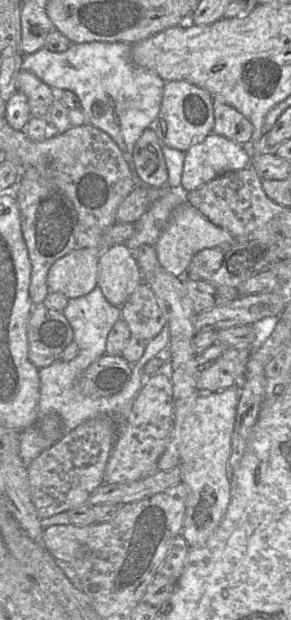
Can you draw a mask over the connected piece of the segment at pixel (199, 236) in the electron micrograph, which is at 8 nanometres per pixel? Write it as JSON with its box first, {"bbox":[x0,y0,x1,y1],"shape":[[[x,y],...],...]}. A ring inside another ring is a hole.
{"bbox":[155,203,235,278],"shape":[[[189,203],[176,208],[159,236],[155,250],[159,265],[177,278],[185,278],[193,256],[202,249],[229,247],[235,238],[222,227],[210,222]]]}

